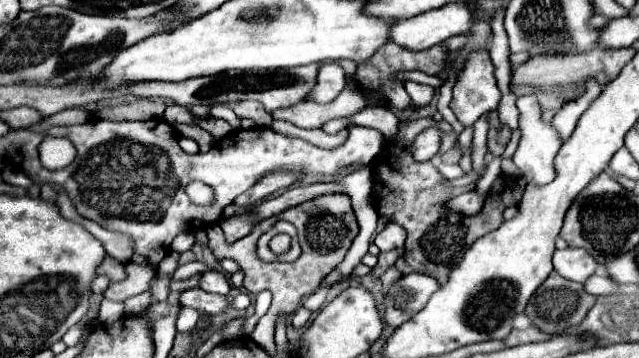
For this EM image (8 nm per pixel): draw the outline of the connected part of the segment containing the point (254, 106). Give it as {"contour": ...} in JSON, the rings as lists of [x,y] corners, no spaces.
{"contour":[[[239,102],[233,110],[239,118],[255,120],[257,126],[271,126],[271,122],[273,122],[271,114],[259,102]]]}

